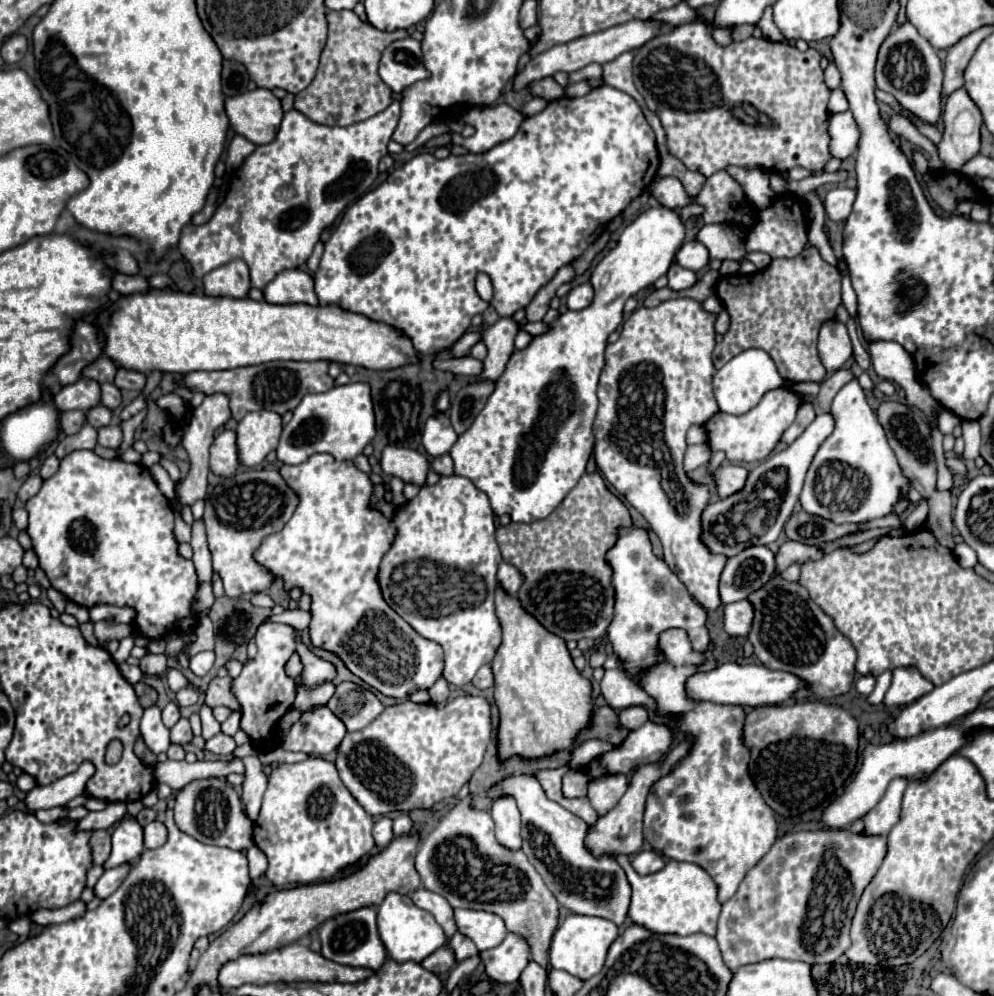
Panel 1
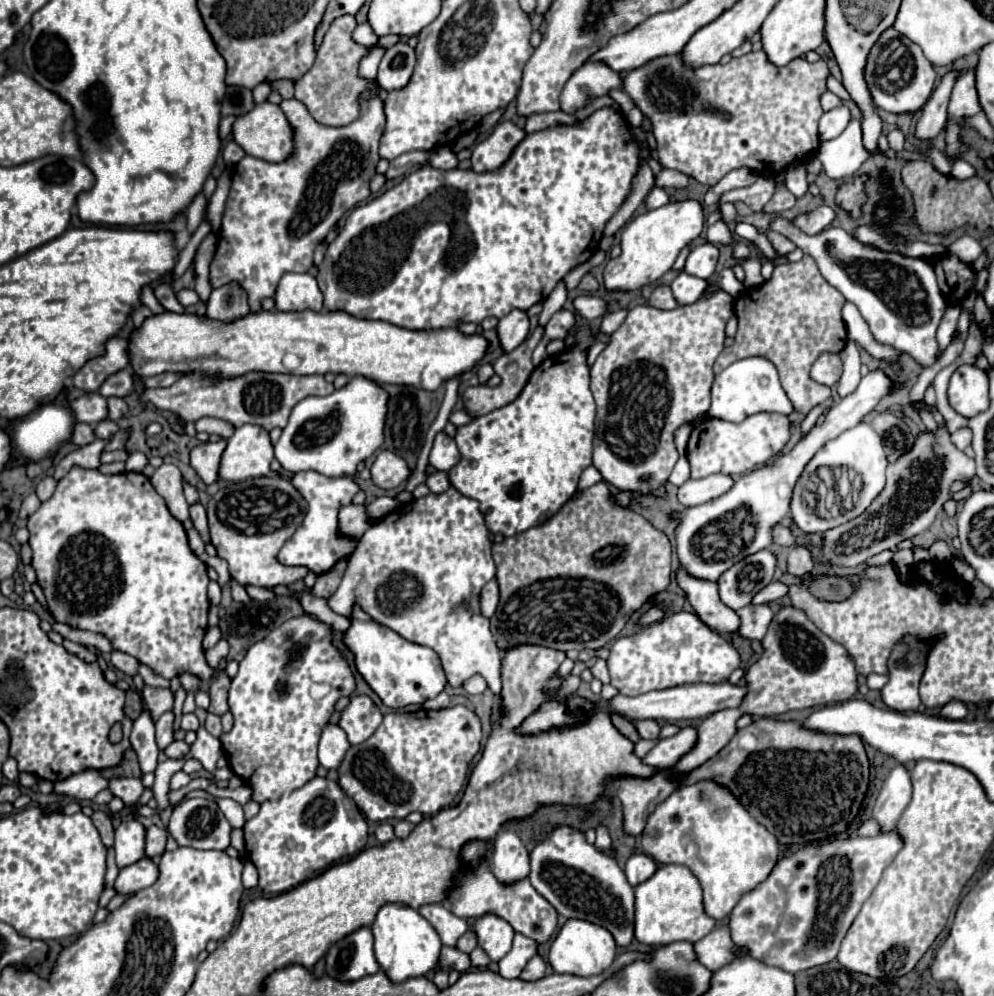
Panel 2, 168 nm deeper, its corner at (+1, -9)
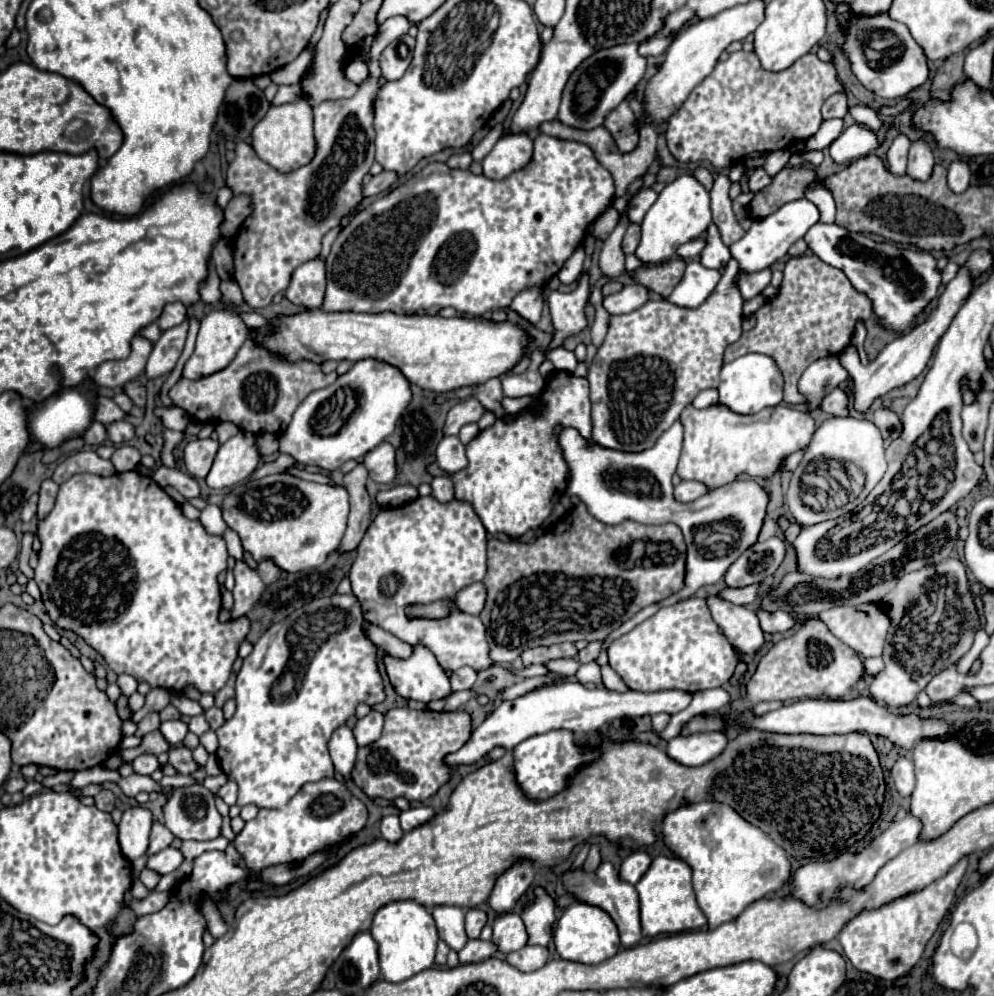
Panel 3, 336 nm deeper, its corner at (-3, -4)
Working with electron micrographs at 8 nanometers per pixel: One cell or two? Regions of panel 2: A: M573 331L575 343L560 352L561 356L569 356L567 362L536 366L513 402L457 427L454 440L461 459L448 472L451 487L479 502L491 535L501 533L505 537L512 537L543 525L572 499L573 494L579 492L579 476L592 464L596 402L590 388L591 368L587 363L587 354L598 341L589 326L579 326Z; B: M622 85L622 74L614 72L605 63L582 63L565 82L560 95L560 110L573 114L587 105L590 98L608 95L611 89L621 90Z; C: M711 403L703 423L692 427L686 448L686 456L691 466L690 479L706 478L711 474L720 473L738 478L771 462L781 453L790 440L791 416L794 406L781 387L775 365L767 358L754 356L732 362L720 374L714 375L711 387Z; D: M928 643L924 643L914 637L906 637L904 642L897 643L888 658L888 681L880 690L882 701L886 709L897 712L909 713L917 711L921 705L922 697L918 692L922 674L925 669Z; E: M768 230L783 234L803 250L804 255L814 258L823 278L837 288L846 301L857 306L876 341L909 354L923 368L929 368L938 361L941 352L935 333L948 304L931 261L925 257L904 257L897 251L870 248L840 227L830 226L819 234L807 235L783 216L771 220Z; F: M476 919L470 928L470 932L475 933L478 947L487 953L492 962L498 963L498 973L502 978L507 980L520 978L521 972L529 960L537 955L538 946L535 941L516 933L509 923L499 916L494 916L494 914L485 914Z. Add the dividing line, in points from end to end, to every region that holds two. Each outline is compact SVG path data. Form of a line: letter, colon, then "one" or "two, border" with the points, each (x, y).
A: one
B: one
C: two, border (790, 416), (777, 411), (761, 411), (749, 415), (740, 422), (706, 417)
D: one
E: one
F: two, border (515, 932), (511, 940), (511, 947), (498, 963)

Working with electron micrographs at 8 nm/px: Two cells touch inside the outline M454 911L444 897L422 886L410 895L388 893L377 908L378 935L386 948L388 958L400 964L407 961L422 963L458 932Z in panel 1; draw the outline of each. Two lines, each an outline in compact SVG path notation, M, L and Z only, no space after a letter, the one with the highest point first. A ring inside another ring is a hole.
M422 886L416 892L410 894L410 896L416 906L434 916L434 919L444 930L447 940L450 940L458 932L454 919L455 910L444 897L441 897L438 893L433 893L433 891L428 891L428 889L424 889Z
M388 893L377 908L378 935L386 948L389 959L396 963L422 963L426 957L448 943L444 930L428 911L420 909L413 903L410 895Z

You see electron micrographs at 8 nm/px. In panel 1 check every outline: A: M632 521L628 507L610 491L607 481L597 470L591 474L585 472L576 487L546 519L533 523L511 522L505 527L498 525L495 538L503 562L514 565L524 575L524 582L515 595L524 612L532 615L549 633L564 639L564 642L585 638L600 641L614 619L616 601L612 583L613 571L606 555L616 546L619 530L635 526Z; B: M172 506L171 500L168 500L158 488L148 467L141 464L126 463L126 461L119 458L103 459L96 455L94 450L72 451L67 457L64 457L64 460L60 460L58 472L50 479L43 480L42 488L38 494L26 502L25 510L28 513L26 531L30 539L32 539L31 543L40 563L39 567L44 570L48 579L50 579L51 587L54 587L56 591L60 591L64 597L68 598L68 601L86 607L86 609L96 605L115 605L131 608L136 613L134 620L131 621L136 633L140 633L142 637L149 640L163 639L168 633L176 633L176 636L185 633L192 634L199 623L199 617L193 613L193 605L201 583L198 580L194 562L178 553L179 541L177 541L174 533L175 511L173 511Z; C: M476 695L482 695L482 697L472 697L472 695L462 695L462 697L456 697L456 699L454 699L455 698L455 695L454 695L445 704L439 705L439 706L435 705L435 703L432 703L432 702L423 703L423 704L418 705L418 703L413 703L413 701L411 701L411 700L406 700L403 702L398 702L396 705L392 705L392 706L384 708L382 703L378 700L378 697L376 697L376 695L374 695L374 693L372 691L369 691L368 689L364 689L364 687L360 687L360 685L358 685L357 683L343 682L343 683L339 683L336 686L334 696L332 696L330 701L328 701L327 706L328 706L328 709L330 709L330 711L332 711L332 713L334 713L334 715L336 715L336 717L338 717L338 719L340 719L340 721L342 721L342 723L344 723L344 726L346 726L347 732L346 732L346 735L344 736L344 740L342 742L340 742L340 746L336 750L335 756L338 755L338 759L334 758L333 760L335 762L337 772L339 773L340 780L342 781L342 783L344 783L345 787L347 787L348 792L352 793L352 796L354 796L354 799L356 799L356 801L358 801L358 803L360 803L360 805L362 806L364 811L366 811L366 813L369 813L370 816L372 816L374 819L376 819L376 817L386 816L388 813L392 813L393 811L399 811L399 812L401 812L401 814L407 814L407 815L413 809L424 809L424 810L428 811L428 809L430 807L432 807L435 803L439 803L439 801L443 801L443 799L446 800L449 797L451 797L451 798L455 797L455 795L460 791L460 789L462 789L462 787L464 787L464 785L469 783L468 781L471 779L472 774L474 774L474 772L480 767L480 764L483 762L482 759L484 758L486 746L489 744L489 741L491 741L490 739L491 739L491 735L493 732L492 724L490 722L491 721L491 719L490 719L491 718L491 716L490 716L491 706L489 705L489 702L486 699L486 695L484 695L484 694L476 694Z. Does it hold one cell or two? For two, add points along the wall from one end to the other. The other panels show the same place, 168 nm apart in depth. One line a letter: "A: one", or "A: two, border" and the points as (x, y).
A: one
B: one
C: two, border (384, 708), (376, 718), (359, 730), (347, 732)

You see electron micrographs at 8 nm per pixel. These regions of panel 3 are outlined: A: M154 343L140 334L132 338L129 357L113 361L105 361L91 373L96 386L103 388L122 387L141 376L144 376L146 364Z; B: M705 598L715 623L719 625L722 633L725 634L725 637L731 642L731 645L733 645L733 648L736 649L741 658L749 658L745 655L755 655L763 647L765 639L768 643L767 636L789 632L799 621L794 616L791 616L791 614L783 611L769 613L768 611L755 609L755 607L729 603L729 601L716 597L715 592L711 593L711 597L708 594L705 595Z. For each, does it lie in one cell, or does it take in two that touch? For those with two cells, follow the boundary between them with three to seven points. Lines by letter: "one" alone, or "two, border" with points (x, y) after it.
A: one
B: two, border (756, 609), (756, 617), (763, 632), (767, 635)

